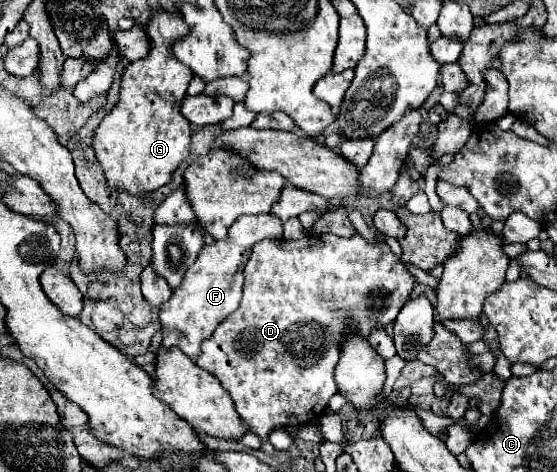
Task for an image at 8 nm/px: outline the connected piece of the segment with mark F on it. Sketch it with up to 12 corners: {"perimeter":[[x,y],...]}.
{"perimeter":[[243,215],[201,249],[161,305],[163,347],[197,357],[239,307],[251,247],[283,239]]}

